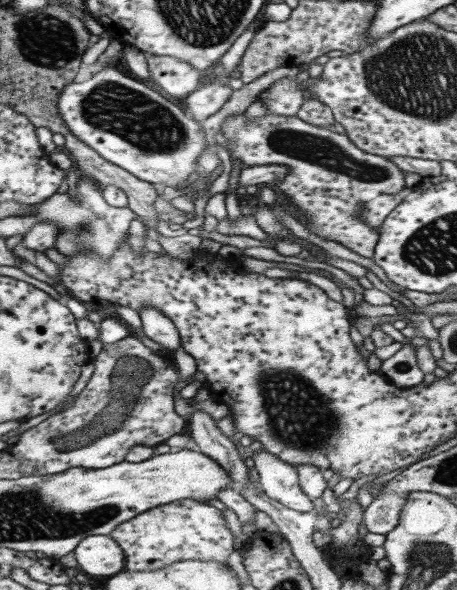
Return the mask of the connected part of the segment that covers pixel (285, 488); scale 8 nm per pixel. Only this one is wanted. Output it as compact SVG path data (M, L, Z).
M264 449L252 452L251 459L259 475L259 489L270 499L296 511L307 512L313 508L313 500L300 489L293 465L280 461Z

